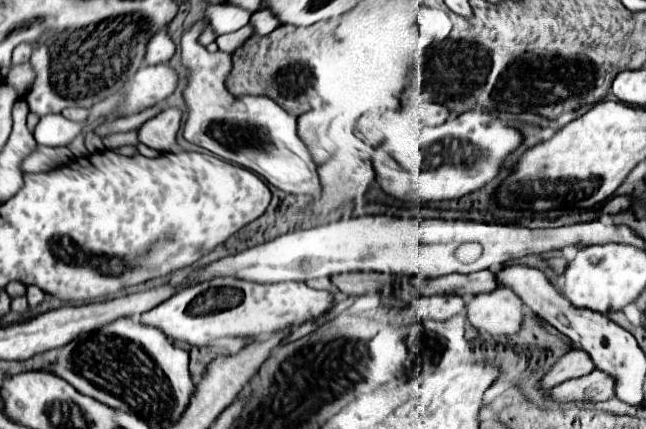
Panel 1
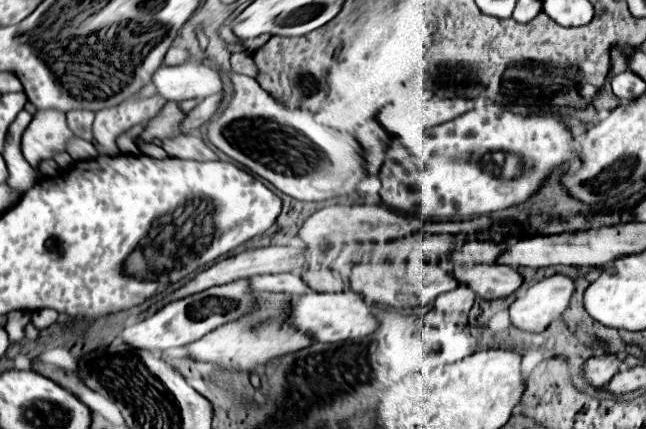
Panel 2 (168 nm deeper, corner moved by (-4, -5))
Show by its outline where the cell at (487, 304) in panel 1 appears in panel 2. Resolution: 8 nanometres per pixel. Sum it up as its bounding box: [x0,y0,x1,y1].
[508,275,574,333]

